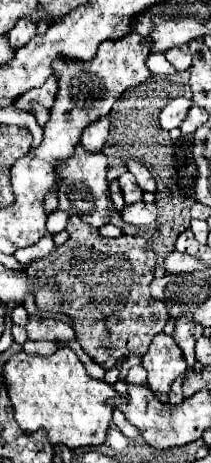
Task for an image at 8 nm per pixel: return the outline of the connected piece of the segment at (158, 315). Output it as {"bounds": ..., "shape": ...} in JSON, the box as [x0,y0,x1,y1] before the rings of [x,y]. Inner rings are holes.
{"bounds":[26,216,169,370],"shape":[[[77,216],[69,218],[67,232],[71,234],[71,238],[63,246],[57,246],[47,258],[30,263],[26,268],[26,273],[30,277],[36,277],[38,281],[37,298],[35,298],[37,308],[45,312],[57,312],[69,316],[73,320],[73,330],[81,348],[91,356],[91,360],[95,360],[105,370],[111,370],[117,362],[127,360],[131,356],[143,356],[151,340],[159,332],[163,332],[163,326],[169,320],[165,304],[157,302],[151,296],[151,288],[149,288],[153,280],[153,270],[157,268],[155,252],[141,236],[123,234],[119,238],[101,238],[97,234],[97,228],[85,224]],[[50,278],[57,282],[60,294],[46,286]]]}

